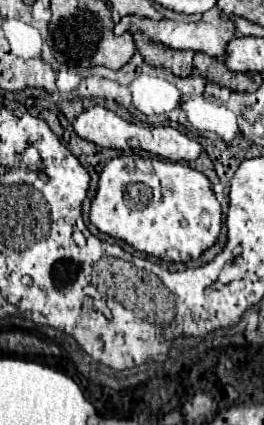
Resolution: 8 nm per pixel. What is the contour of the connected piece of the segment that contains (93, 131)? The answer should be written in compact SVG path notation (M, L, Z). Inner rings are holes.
M92 106L92 108L86 108L82 114L78 114L72 122L74 126L74 132L88 140L88 142L94 142L96 146L100 148L118 148L118 150L146 150L146 152L152 152L152 154L158 154L160 158L166 158L166 160L196 160L202 152L202 146L184 136L182 132L170 128L170 126L138 126L134 122L126 122L124 118L120 118L116 112L104 108L104 106Z

